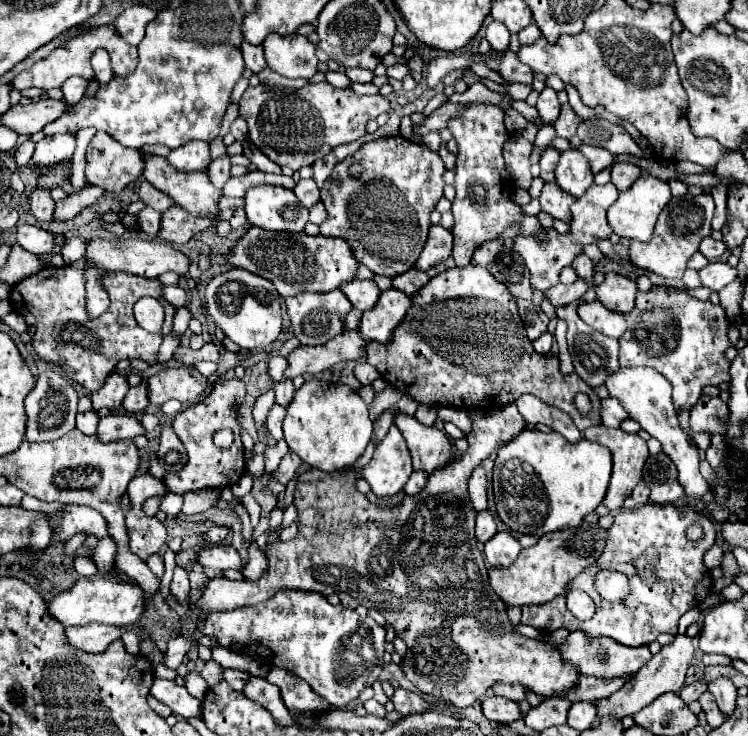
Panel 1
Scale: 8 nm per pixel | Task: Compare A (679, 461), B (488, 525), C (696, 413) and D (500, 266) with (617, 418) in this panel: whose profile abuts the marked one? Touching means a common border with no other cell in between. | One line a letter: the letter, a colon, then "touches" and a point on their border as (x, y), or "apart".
A: touches (621, 404)
B: apart
C: apart
D: apart

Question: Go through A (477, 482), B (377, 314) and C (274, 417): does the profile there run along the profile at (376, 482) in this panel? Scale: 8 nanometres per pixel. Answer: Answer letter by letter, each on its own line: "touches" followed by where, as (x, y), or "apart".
A: apart
B: apart
C: apart

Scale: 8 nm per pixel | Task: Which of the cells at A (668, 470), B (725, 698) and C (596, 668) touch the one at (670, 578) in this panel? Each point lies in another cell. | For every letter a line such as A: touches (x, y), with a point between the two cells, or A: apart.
A: touches (659, 504)
B: apart
C: touches (612, 640)

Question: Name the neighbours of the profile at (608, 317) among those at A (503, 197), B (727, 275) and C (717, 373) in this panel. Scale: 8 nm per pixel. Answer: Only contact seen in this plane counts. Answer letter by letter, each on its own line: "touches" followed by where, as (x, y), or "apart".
A: apart
B: apart
C: touches (626, 327)

